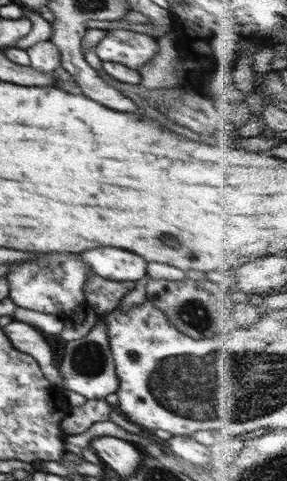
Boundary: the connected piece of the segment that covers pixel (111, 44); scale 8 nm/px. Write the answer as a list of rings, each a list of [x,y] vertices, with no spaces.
[[[124,29],[107,31],[106,36],[95,46],[95,52],[102,62],[117,62],[134,70],[139,70],[144,64],[148,64],[158,51],[158,42],[154,37]]]

